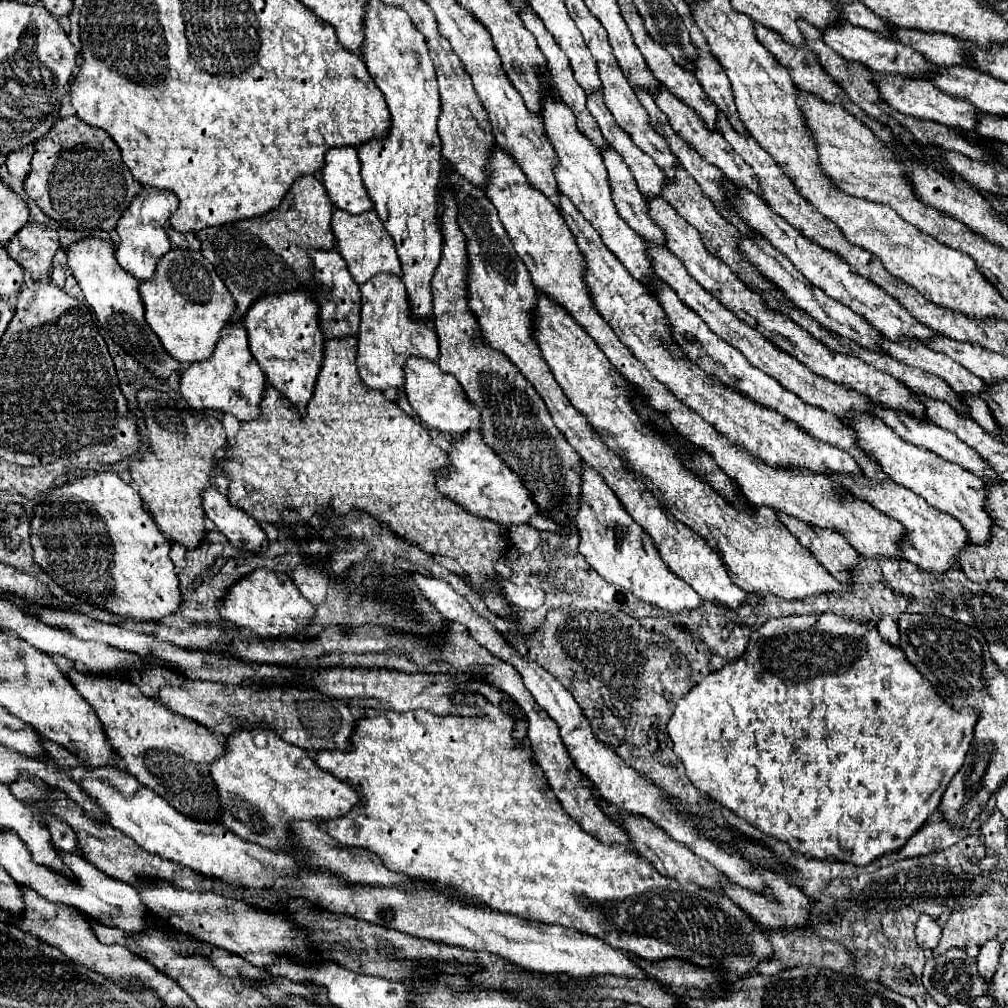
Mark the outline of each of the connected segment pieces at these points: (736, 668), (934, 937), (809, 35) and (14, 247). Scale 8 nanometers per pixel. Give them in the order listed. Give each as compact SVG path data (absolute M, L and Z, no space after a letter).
M825 612L825 614L805 614L805 616L783 616L783 618L769 620L767 626L761 626L759 632L755 632L753 636L759 636L759 652L757 652L757 646L753 646L753 648L751 648L751 654L743 654L737 662L729 662L729 664L725 664L721 670L715 670L715 672L711 672L709 676L705 676L699 684L695 684L695 686L691 688L691 692L689 692L685 698L681 698L681 702L677 702L677 708L675 708L675 712L673 712L673 718L669 720L667 730L669 730L669 736L673 738L675 754L681 758L681 762L683 762L683 766L685 766L685 770L687 770L689 782L691 782L699 792L703 792L703 794L707 794L711 800L715 800L717 804L729 808L729 810L735 812L739 818L743 818L743 820L747 820L751 826L759 828L765 836L771 836L771 838L777 838L777 840L789 844L791 850L795 850L795 852L799 852L799 854L803 854L803 856L819 858L819 860L831 858L831 860L839 860L839 862L853 862L853 864L857 864L857 866L865 866L865 864L869 864L871 860L875 860L877 856L891 854L891 852L899 852L899 850L905 846L905 842L907 842L907 840L927 822L927 818L939 808L939 802L941 802L941 796L943 796L947 784L951 782L951 778L955 776L955 772L961 770L961 766L963 766L963 762L965 762L965 754L967 754L969 744L971 744L971 740L973 740L973 728L975 728L975 724L977 724L977 720L979 720L979 712L977 712L975 708L955 710L955 708L951 708L949 704L945 704L945 702L941 700L941 696L937 696L933 684L929 684L917 670L913 670L913 664L909 664L909 660L905 658L905 654L903 654L903 650L901 650L899 646L891 646L889 642L885 642L885 640L881 638L881 634L877 632L875 626L869 628L867 624L861 624L861 622L853 620L853 618L845 618L845 616L833 614L833 612Z
M921 914L915 924L915 940L923 950L935 950L941 938L941 926L927 914Z
M799 20L799 28L801 28L801 34L805 36L807 42L821 42L821 32L817 32L817 28L813 28L805 20Z
M29 222L13 236L13 240L7 244L7 250L17 264L31 272L35 282L51 280L53 256L59 250L59 236L45 224Z

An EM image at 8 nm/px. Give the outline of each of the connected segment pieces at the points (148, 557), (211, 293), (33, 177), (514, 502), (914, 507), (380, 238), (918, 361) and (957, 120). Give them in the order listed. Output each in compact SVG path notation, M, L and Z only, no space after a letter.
M112 472L91 473L57 488L49 504L37 506L35 510L35 518L31 520L31 546L41 570L57 580L65 592L83 598L93 606L141 622L159 622L181 606L179 580L169 558L169 540L145 510L137 490L123 482L117 473L115 476Z
M173 248L169 250L157 264L157 274L151 282L141 282L141 298L145 304L145 320L153 328L153 332L159 336L161 344L165 350L179 362L183 364L193 364L207 360L213 356L213 348L217 340L221 338L221 330L235 322L235 300L231 292L225 288L223 280L217 276L213 264L203 258L201 252L195 250L183 250L183 248Z
M101 128L87 132L93 142L37 142L31 172L25 178L25 194L51 220L69 230L113 232L121 212L129 208L133 196L143 188L121 160L121 150Z
M471 430L465 434L461 442L453 444L453 450L449 452L451 464L449 464L449 478L437 480L437 488L449 496L453 502L465 506L471 514L479 518L489 518L497 524L527 524L531 516L539 514L537 504L533 504L533 498L529 496L529 490L525 484L521 484L521 476L517 476L505 460L495 456L495 452L483 442L483 434L477 430Z
M831 474L831 480L833 478L839 478L851 494L873 504L873 508L877 508L879 512L893 516L893 520L901 522L903 528L909 530L909 540L905 540L905 548L901 548L901 552L905 552L903 558L917 564L923 570L945 572L951 564L957 564L959 552L969 544L963 526L953 516L929 506L925 500L921 500L921 496L909 492L907 488L901 488L899 484L893 484L893 480L873 480L865 474L863 476Z
M335 210L333 220L331 220L331 228L337 238L337 250L347 260L349 272L359 286L369 282L375 274L395 274L401 278L401 266L397 260L393 238L389 236L389 232L385 232L385 226L381 224L375 210L357 214L357 216L349 214L349 212Z
M883 338L881 348L903 364L917 366L929 374L939 376L959 394L969 392L969 394L979 396L979 392L985 390L985 386L987 386L981 378L977 378L973 372L969 372L955 360L951 360L949 356L945 356L941 352L933 352L931 348L927 348L921 342L911 342L911 340L893 342L893 340Z
M873 72L875 82L879 86L879 94L881 98L895 110L915 116L915 118L923 118L923 120L933 120L945 126L957 126L959 130L975 130L977 122L979 122L979 110L973 108L973 104L969 104L967 100L959 100L953 98L945 92L941 92L939 88L935 88L929 80L909 80L909 78L901 78L901 76L889 76L889 74L879 74Z

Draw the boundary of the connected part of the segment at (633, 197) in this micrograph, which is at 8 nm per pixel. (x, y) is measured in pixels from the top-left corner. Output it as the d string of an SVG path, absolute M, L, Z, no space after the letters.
M611 146L605 148L601 154L605 158L605 166L613 186L613 200L619 214L643 240L653 240L653 244L665 246L663 230L657 226L655 220L651 220L647 200L639 192L637 182L627 164L623 162L623 158Z

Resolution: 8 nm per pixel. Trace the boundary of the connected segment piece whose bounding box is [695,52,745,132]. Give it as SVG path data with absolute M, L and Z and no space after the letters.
M701 52L695 74L697 74L697 80L703 86L705 94L719 106L719 110L725 116L729 116L729 122L733 124L733 128L737 128L739 132L745 132L745 126L741 124L741 120L737 116L737 108L733 104L733 92L731 92L729 78L725 76L725 70L721 68L721 64L713 56Z

